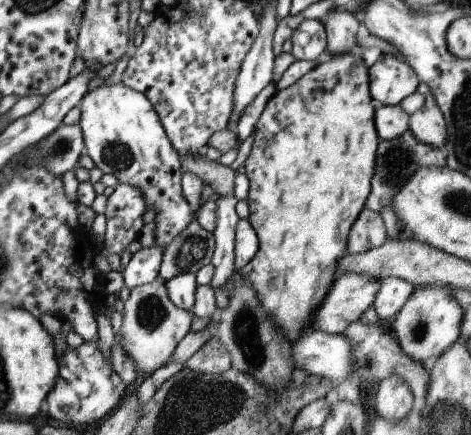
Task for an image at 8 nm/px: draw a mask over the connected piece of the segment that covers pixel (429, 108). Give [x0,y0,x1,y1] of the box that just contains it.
[410,93,447,152]

